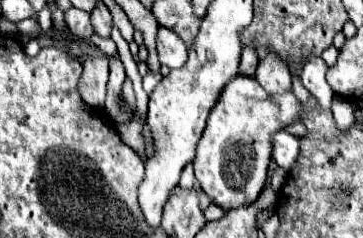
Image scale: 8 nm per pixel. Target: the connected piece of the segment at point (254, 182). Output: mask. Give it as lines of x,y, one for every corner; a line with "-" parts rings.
244,73
232,77
222,89
196,147
194,173
198,185
224,209
252,205
266,185
274,133
298,121
306,111
316,107
316,103
316,97
310,97
308,103
302,105
292,89
280,95
268,95
256,77

